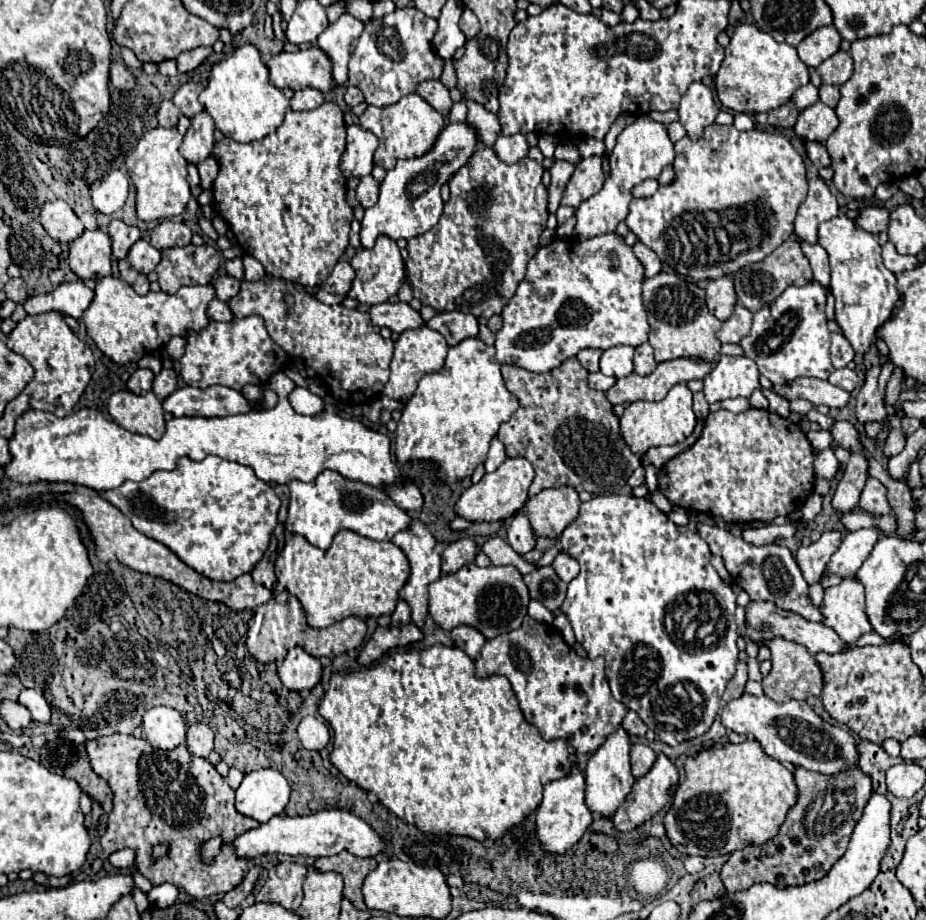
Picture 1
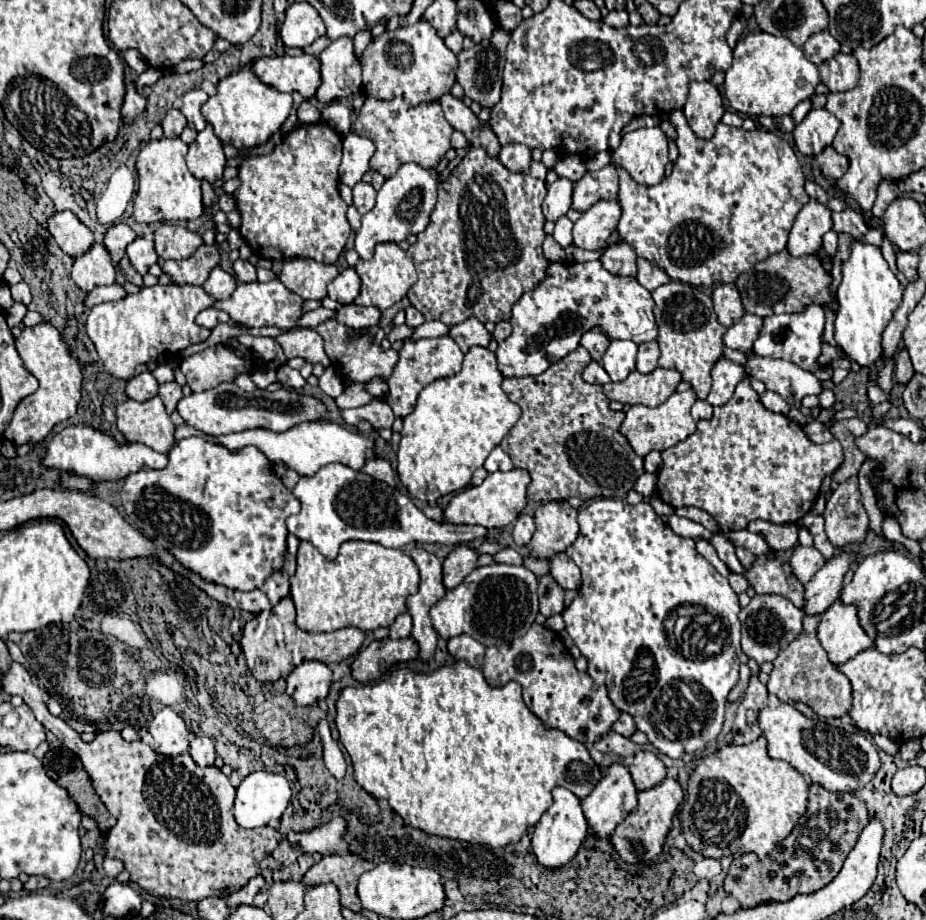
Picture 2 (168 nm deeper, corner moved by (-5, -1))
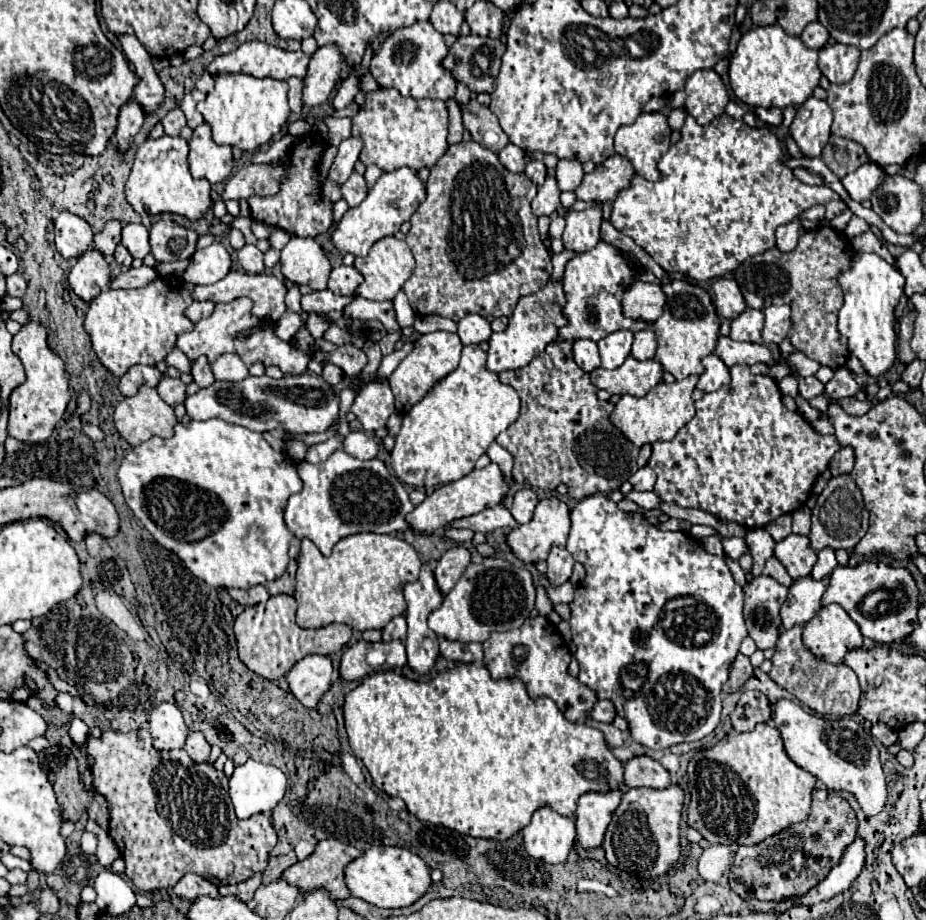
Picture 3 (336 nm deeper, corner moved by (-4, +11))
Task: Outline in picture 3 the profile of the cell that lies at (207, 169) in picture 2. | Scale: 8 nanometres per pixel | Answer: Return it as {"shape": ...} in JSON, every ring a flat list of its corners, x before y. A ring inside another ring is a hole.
{"shape":[[204,122,198,128,194,128,194,134,190,138,190,172,194,178,206,178,208,182,224,182,232,168,234,168,234,158,232,158,232,148,230,146,220,146,212,140,212,130]]}

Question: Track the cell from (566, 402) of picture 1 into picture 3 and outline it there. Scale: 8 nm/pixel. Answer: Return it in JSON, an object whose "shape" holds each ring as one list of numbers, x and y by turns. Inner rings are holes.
{"shape":[[574,340,552,342,550,346,546,346,546,352,534,358,534,362,530,362,528,366,500,372,500,382,512,386,518,392,522,408,518,420,510,424,504,432,500,432,496,442,514,456,512,478,516,484,550,492,554,492,558,484,566,484,570,496,582,500,596,492,612,494,614,490,618,490,638,470,636,458,640,450,610,422,614,404,598,400,598,388,590,382,588,372,578,368,578,364,574,362,572,344]]}

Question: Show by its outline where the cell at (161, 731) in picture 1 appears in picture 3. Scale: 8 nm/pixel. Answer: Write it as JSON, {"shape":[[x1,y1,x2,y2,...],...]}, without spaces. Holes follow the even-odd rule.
{"shape":[[162,702,150,714,150,734,156,750,182,748,188,736,188,726,184,724,182,712,176,704]]}

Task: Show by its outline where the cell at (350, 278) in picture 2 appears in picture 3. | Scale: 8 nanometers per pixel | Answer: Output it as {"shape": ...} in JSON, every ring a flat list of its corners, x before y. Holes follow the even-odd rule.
{"shape":[[342,264,338,268,332,268,328,290,332,290,334,294,354,294,360,284,362,284,362,274,354,266]]}

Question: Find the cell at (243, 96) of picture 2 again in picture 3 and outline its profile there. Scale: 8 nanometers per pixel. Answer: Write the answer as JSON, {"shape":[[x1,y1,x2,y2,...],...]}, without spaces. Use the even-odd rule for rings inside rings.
{"shape":[[218,74,216,88,198,104,198,112,212,128,216,144,238,146,244,152,252,152,270,142,286,124,288,108,288,84,274,78,254,78,248,74]]}

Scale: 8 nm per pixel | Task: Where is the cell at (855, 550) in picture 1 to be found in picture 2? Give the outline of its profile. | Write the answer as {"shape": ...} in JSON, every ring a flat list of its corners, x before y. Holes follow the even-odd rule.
{"shape":[[841,550,831,562,827,562,811,580,805,584,805,606,803,614,823,614,841,594,841,582,849,566,853,564,855,554]]}

